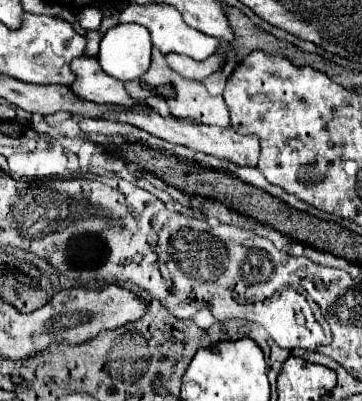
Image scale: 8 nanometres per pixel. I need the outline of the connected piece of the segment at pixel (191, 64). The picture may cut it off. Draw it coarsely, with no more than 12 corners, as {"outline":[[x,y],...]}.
{"outline":[[167,53],[165,61],[181,77],[203,81],[221,67],[219,57],[193,61]]}

